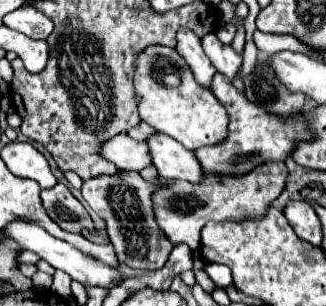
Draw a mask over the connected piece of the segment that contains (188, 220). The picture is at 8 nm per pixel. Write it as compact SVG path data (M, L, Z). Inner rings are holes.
M272 161L254 169L242 177L242 181L218 181L210 177L206 185L186 183L186 181L166 181L164 189L158 189L154 195L154 213L158 217L158 225L170 235L170 241L188 243L192 251L200 245L200 229L208 221L228 221L228 219L256 219L266 213L266 207L278 193L284 189L286 181L286 165L282 161Z

